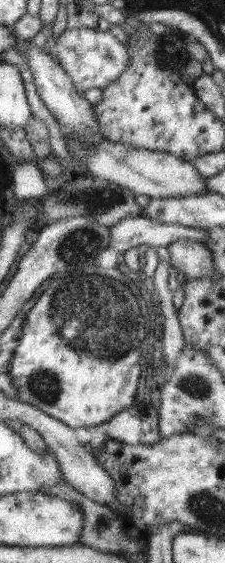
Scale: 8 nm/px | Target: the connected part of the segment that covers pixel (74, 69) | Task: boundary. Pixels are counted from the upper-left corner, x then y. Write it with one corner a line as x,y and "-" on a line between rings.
104,26
97,29
66,29
57,40
56,50
61,67
72,79
77,93
91,88
103,90
111,82
117,82
121,74
128,68
130,53
125,45
107,31

